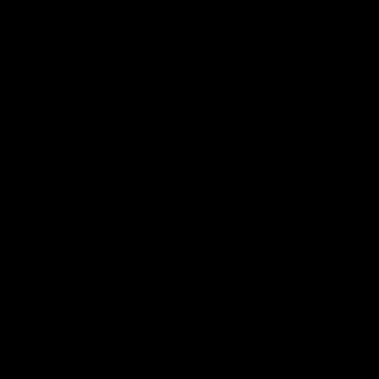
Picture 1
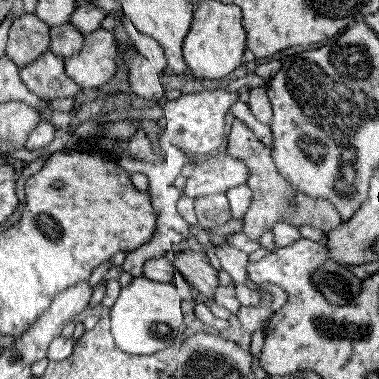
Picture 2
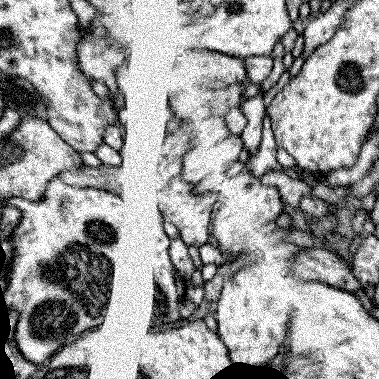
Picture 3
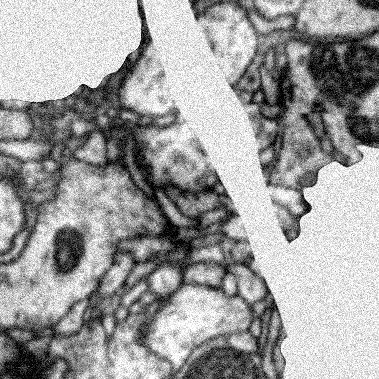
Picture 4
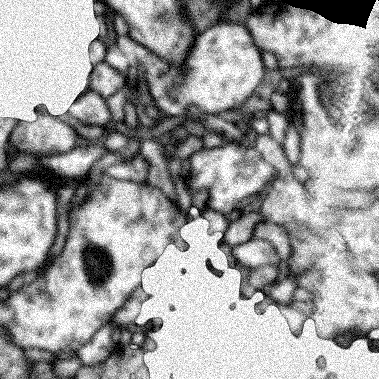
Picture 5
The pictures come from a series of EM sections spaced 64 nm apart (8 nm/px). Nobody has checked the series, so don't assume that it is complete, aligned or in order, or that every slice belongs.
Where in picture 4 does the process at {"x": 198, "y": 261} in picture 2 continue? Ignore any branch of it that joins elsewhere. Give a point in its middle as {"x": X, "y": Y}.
{"x": 204, "y": 274}

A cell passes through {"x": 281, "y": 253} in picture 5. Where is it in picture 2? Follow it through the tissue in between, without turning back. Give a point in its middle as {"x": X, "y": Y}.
{"x": 240, "y": 198}

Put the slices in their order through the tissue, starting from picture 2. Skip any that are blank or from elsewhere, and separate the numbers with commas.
2, 3, 5, 4

